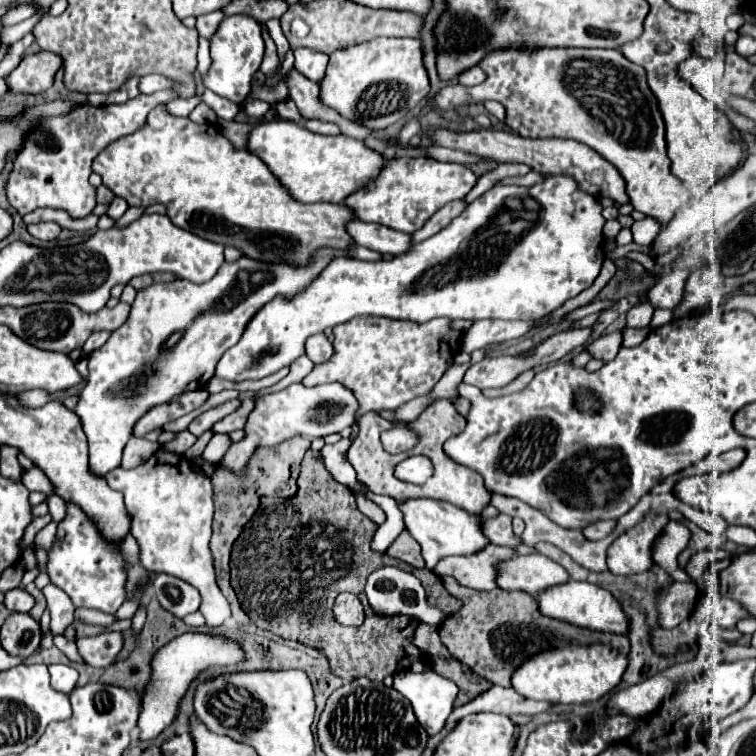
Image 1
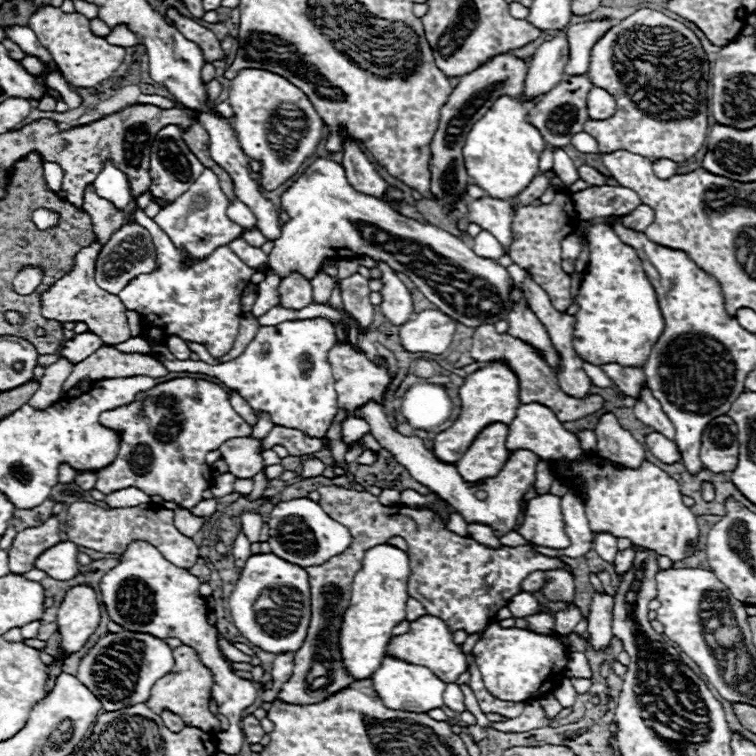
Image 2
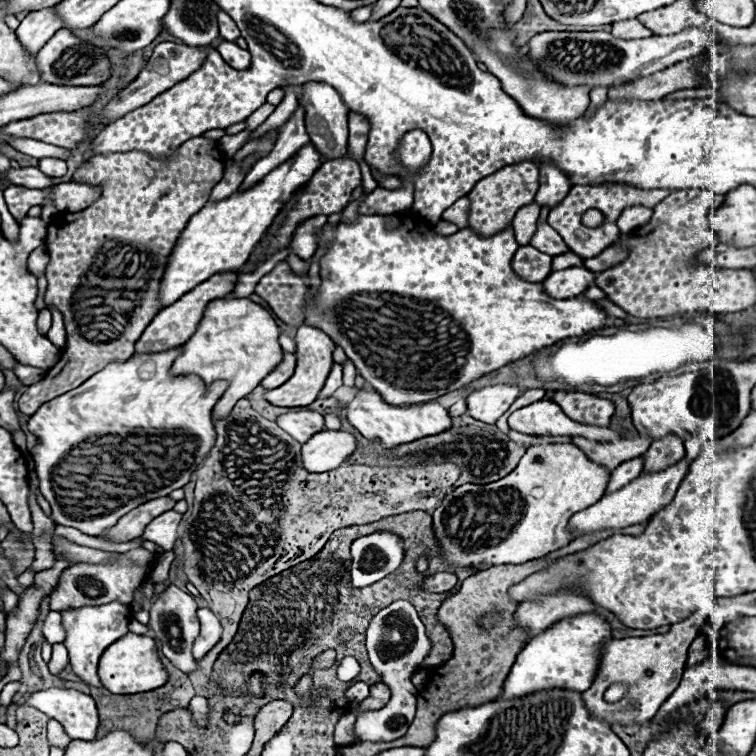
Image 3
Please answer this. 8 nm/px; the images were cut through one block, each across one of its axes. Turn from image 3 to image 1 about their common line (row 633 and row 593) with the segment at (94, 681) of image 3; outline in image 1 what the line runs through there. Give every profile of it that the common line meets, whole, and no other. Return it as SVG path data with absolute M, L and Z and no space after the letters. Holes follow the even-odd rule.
M66 502L66 516L58 522L56 542L48 550L44 570L48 572L50 582L62 588L76 608L94 608L106 614L116 614L126 600L128 574L118 544L106 540L96 522L72 502Z

